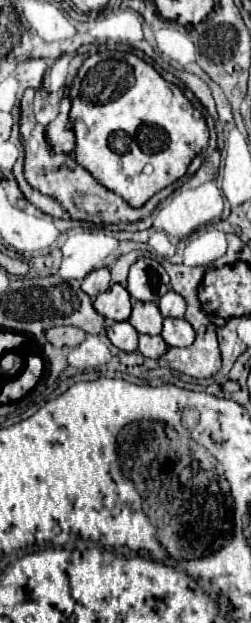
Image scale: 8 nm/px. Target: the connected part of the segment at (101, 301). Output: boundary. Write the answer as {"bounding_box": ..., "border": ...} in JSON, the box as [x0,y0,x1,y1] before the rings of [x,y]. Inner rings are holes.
{"bounding_box":[94,285,132,321],"border":[[[112,285],[108,287],[104,293],[100,293],[94,301],[94,309],[106,317],[106,319],[112,319],[112,321],[126,321],[130,311],[132,311],[132,305],[130,305],[130,295],[128,291],[122,287],[122,285]]]}

